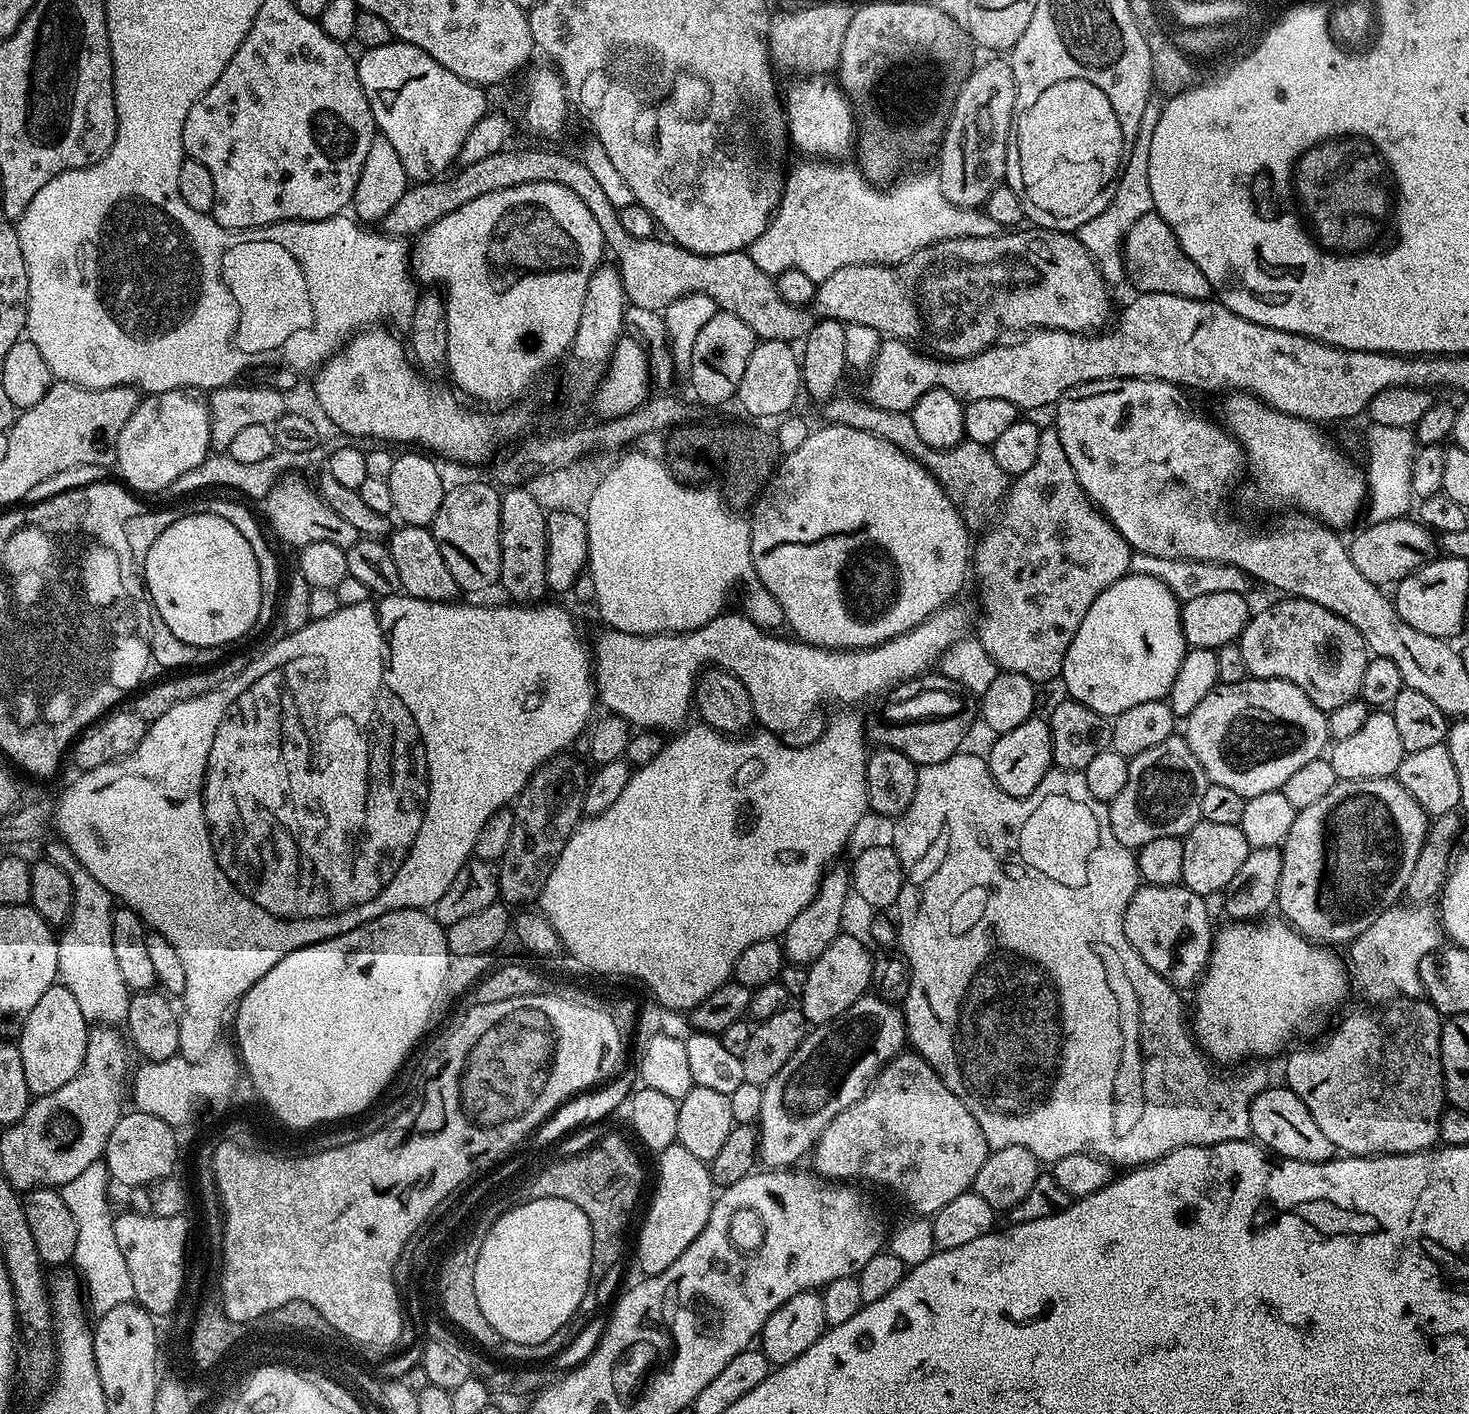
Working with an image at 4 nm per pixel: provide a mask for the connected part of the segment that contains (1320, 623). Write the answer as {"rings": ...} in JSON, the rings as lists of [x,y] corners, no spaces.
{"rings":[[[1284,598],[1281,601],[1281,604],[1272,604],[1269,608],[1262,609],[1257,616],[1255,613],[1242,630],[1238,643],[1249,677],[1290,682],[1304,691],[1306,698],[1310,698],[1310,702],[1314,702],[1314,706],[1318,706],[1326,714],[1357,699],[1362,686],[1362,674],[1366,674],[1370,659],[1362,634],[1358,634],[1358,630],[1354,630],[1350,622],[1314,602],[1299,598]]]}

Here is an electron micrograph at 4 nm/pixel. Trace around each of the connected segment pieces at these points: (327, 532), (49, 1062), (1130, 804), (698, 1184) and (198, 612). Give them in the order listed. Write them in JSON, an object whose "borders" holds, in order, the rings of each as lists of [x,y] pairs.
{"borders":[[[[285,474],[277,480],[262,501],[264,512],[268,515],[268,524],[272,532],[284,544],[293,544],[296,550],[305,548],[310,542],[334,542],[334,546],[342,546],[347,550],[354,546],[358,533],[350,522],[346,522],[339,514],[334,514],[326,502],[322,502],[319,492],[311,483],[307,484],[300,474]]],[[[62,983],[52,984],[50,990],[46,990],[46,994],[42,994],[42,998],[38,998],[34,1010],[30,1010],[23,1017],[22,1023],[24,1023],[24,1029],[20,1032],[18,1047],[22,1054],[22,1070],[26,1074],[26,1086],[29,1093],[33,1097],[37,1097],[54,1094],[54,1090],[62,1090],[62,1086],[66,1086],[66,1082],[70,1082],[70,1078],[74,1078],[74,1074],[78,1074],[88,1049],[90,1025],[82,1014],[82,1009],[78,1007],[74,994],[70,994],[70,990],[66,990],[66,986]]],[[[1173,734],[1159,746],[1153,746],[1151,750],[1142,750],[1142,754],[1131,757],[1128,761],[1128,777],[1126,786],[1122,786],[1122,794],[1118,794],[1118,798],[1108,804],[1114,838],[1118,838],[1122,846],[1139,850],[1146,842],[1154,842],[1154,838],[1183,837],[1201,821],[1202,794],[1206,794],[1209,783],[1208,775],[1202,770],[1198,758],[1194,758],[1194,750],[1190,750],[1183,735]]],[[[674,1143],[658,1153],[660,1173],[656,1176],[656,1193],[652,1196],[652,1205],[640,1224],[640,1237],[636,1240],[636,1260],[640,1263],[644,1276],[662,1274],[706,1226],[710,1218],[714,1185],[709,1165],[694,1158],[686,1146]]],[[[203,513],[201,516],[192,516],[192,520],[180,520],[180,524],[172,524],[172,528],[168,528],[168,532],[164,532],[164,536],[158,534],[156,539],[156,548],[152,548],[152,556],[148,556],[148,577],[145,580],[146,592],[152,596],[152,604],[156,607],[155,615],[162,622],[166,622],[166,626],[170,626],[170,631],[177,637],[182,638],[182,642],[186,642],[190,646],[201,650],[207,648],[220,648],[223,644],[232,644],[235,640],[240,640],[248,631],[255,629],[256,607],[260,603],[260,586],[262,582],[256,581],[256,560],[252,560],[252,552],[248,552],[248,544],[244,544],[244,540],[240,540],[240,532],[236,532],[236,528],[232,528],[232,524],[224,524],[224,518],[214,513]]]]}

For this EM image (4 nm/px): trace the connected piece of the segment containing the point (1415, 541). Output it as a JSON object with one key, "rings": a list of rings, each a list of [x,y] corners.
{"rings":[[[1416,518],[1391,520],[1390,522],[1369,523],[1348,544],[1348,553],[1354,566],[1362,575],[1375,584],[1381,586],[1395,586],[1405,580],[1411,572],[1416,572],[1423,564],[1429,564],[1438,556],[1438,540],[1431,528],[1425,528]]]}

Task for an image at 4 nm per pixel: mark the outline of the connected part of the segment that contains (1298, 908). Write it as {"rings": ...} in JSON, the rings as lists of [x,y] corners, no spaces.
{"rings":[[[1390,776],[1370,778],[1369,780],[1337,780],[1334,790],[1330,790],[1330,794],[1326,794],[1320,801],[1314,802],[1314,806],[1306,806],[1297,811],[1294,826],[1290,826],[1290,834],[1286,834],[1282,845],[1282,878],[1278,878],[1278,894],[1275,903],[1278,912],[1280,908],[1281,913],[1279,912],[1279,915],[1291,924],[1300,935],[1308,937],[1313,944],[1325,946],[1351,944],[1366,930],[1370,930],[1370,926],[1374,926],[1374,922],[1378,922],[1381,914],[1407,893],[1410,874],[1414,874],[1418,854],[1422,850],[1425,840],[1428,839],[1429,827],[1430,817],[1428,813],[1422,810],[1422,806],[1418,806],[1418,802],[1414,802],[1410,790],[1406,790],[1406,786],[1402,786],[1399,780]]]}

